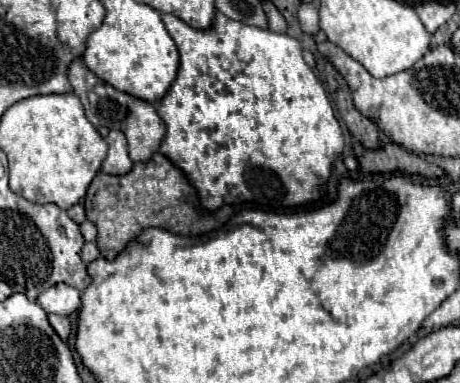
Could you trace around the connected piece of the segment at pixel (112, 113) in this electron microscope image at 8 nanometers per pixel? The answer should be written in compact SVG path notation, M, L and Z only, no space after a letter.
M83 57L73 59L67 71L69 83L73 87L73 93L81 99L85 117L95 125L95 127L107 127L107 129L121 129L129 141L129 157L131 161L145 161L149 159L161 145L161 139L165 135L165 123L157 115L155 107L143 99L137 99L133 95L121 93L109 83L101 81L93 71L89 71L83 63Z

